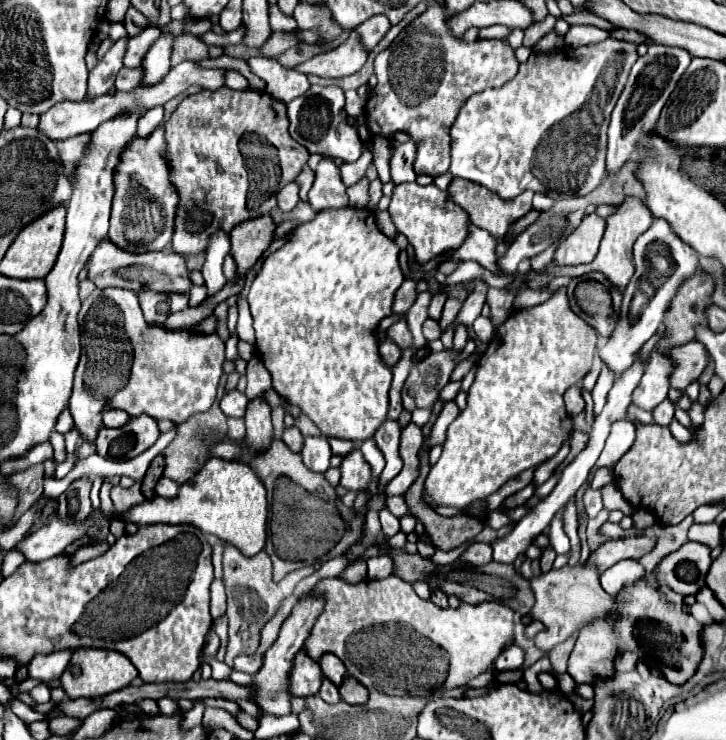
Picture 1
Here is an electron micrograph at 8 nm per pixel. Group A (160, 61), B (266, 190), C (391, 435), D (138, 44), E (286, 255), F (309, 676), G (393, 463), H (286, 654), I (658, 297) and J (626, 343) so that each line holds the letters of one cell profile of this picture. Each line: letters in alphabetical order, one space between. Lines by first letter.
A
B
C G
D
E
F
H
I J

